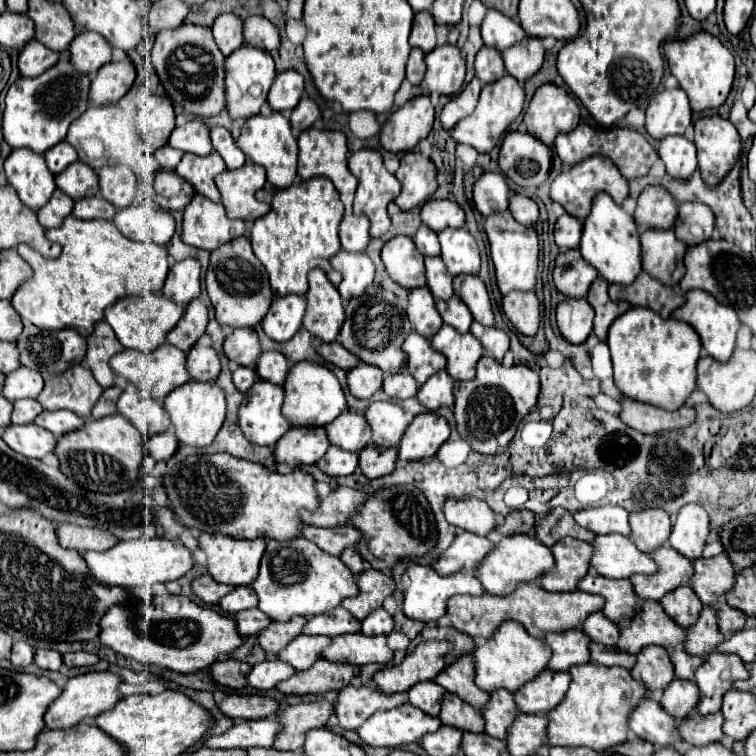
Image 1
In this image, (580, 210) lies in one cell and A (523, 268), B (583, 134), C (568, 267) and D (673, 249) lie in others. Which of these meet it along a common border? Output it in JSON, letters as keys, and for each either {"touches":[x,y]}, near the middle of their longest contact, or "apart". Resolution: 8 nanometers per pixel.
{"A":"apart","B":{"touches":[606,157]},"C":"apart","D":"apart"}

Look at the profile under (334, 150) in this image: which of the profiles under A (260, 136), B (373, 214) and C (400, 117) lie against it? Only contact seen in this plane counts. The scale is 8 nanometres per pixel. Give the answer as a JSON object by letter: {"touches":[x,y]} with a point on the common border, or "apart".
{"A":{"touches":[297,156]},"B":{"touches":[352,173]},"C":"apart"}

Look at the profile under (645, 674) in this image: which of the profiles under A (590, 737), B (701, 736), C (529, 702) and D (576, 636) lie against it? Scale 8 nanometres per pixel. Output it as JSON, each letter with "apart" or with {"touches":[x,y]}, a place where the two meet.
{"A":{"touches":[638,681]},"B":"apart","C":"apart","D":"apart"}

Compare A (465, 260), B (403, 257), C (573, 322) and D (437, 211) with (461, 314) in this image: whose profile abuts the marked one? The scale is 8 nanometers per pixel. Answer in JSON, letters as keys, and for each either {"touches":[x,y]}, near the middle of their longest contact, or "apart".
{"A":"apart","B":"apart","C":"apart","D":"apart"}

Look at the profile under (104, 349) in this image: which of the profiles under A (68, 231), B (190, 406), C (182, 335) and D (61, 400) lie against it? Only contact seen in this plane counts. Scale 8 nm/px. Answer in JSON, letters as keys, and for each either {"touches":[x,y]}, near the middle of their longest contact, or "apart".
{"A":{"touches":[94,326]},"B":"apart","C":"apart","D":{"touches":[93,375]}}

